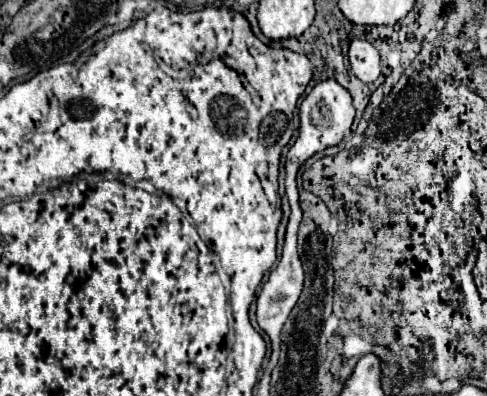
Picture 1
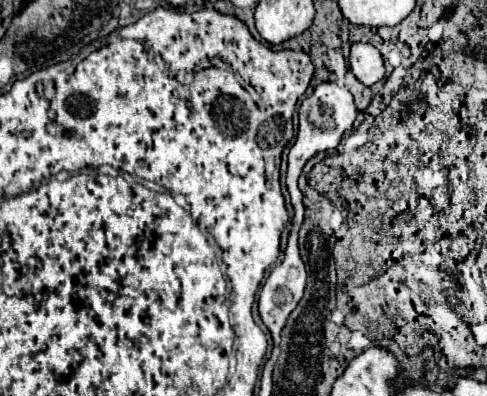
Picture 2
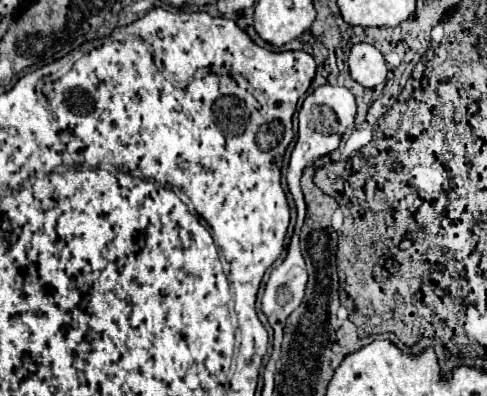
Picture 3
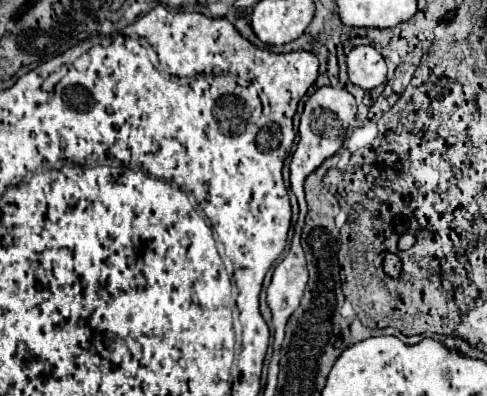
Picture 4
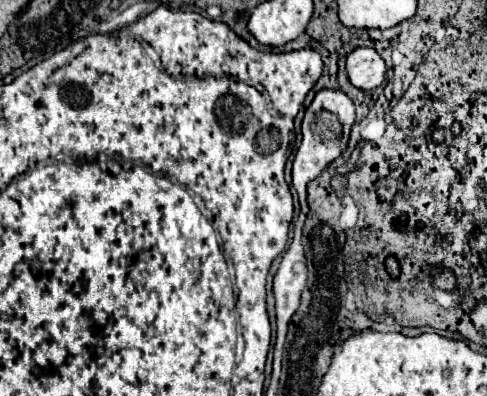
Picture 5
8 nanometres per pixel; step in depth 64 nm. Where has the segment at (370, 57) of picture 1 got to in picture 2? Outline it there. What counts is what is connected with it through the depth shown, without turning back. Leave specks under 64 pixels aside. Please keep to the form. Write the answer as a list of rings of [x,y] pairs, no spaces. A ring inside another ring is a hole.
[[[352,44],[350,52],[350,70],[364,84],[374,86],[384,78],[384,60],[382,54],[372,44]]]

